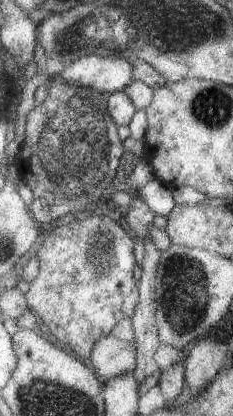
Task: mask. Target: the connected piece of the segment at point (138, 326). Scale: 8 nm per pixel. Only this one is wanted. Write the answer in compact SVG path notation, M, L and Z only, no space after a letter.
M150 235L147 236L148 241L145 243L145 256L143 258L143 264L141 279L139 281L139 291L140 298L138 301L137 309L135 310L135 315L131 319L131 327L135 334L134 341L137 343L138 349L138 365L135 370L134 377L138 379L138 385L142 387L144 379L152 375L154 371L160 369L160 365L156 363L154 355L160 347L161 341L158 337L158 321L156 321L156 311L158 311L158 295L156 295L156 281L158 281L158 265L160 265L161 252L158 251L158 247L150 242Z

